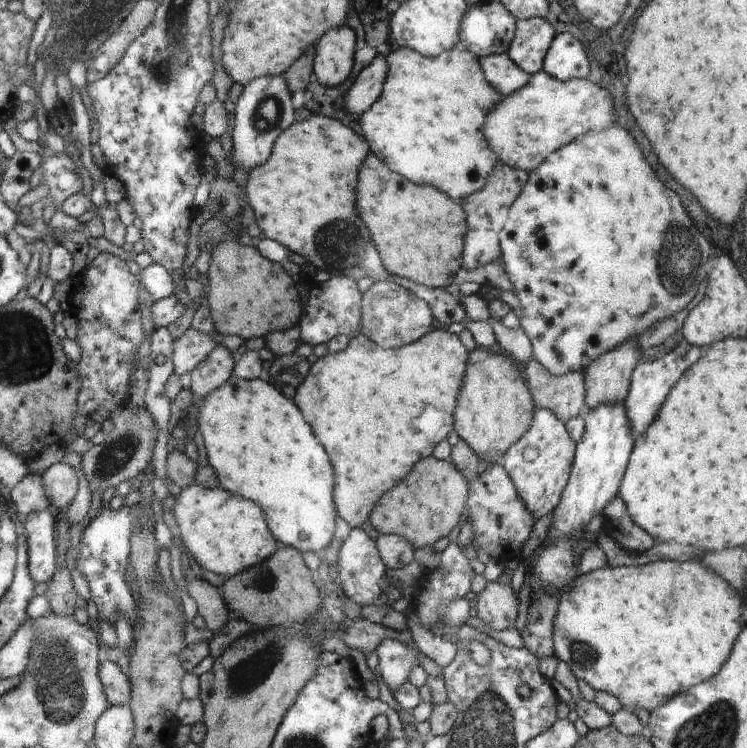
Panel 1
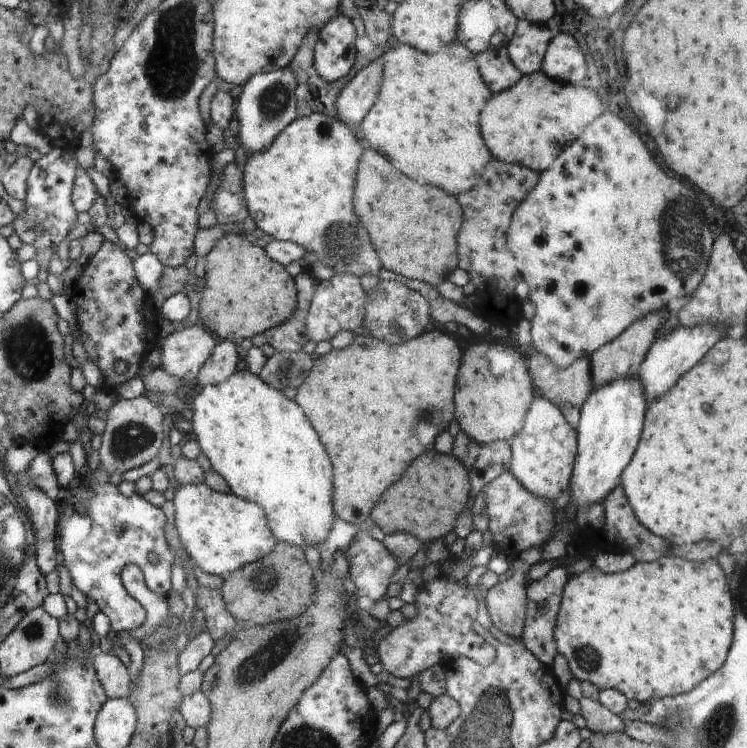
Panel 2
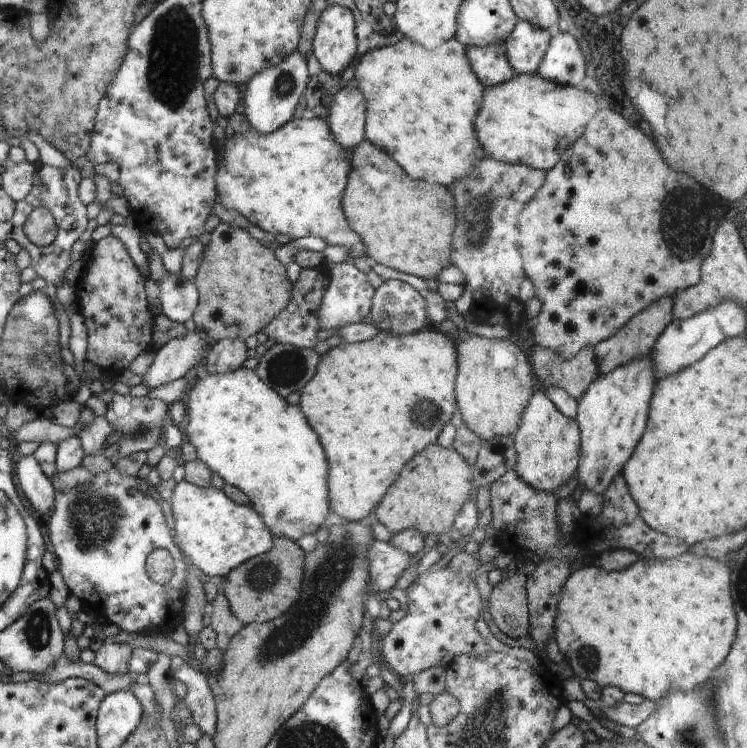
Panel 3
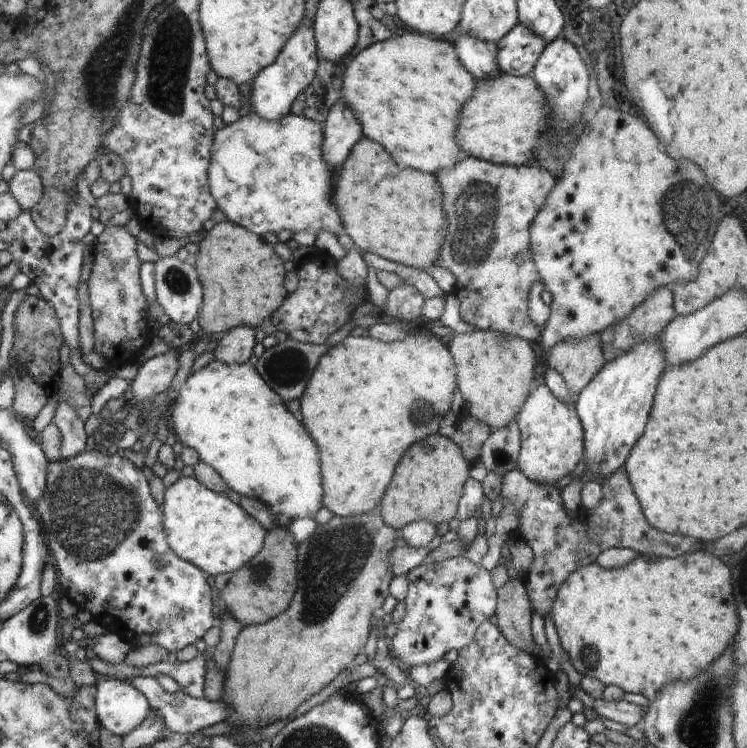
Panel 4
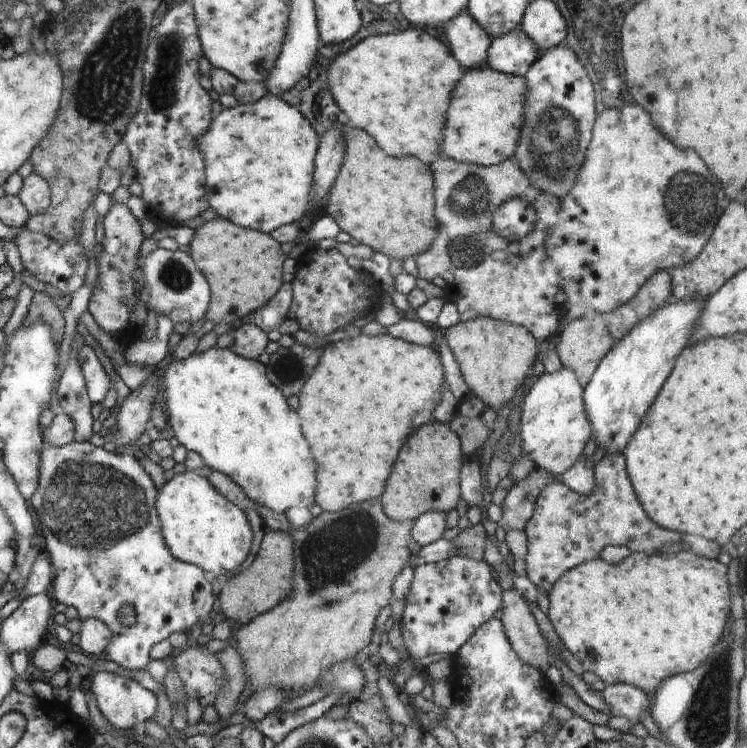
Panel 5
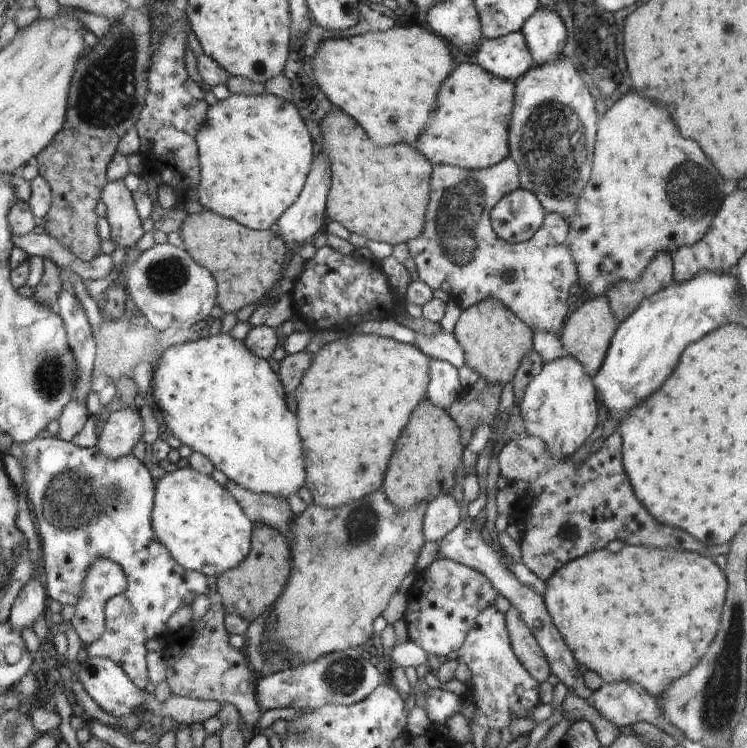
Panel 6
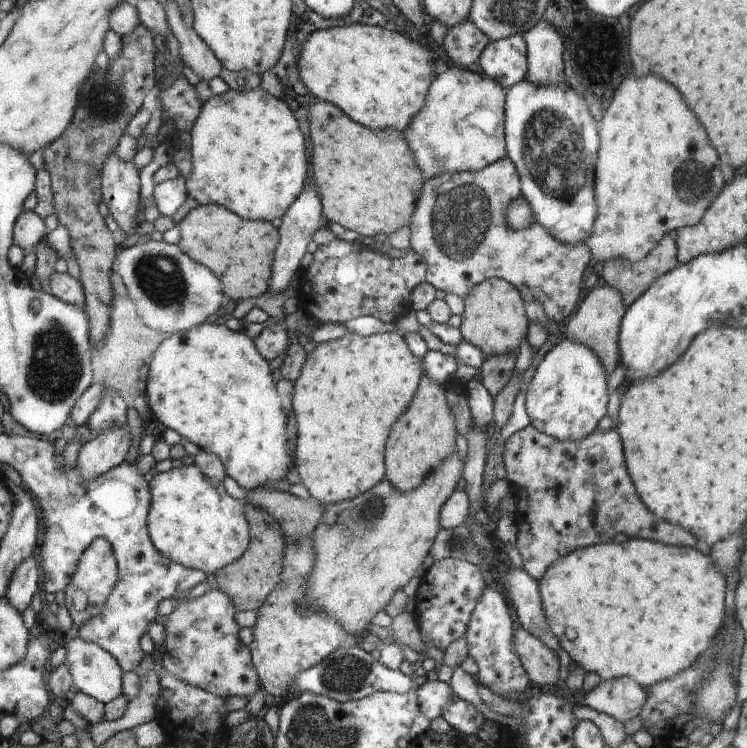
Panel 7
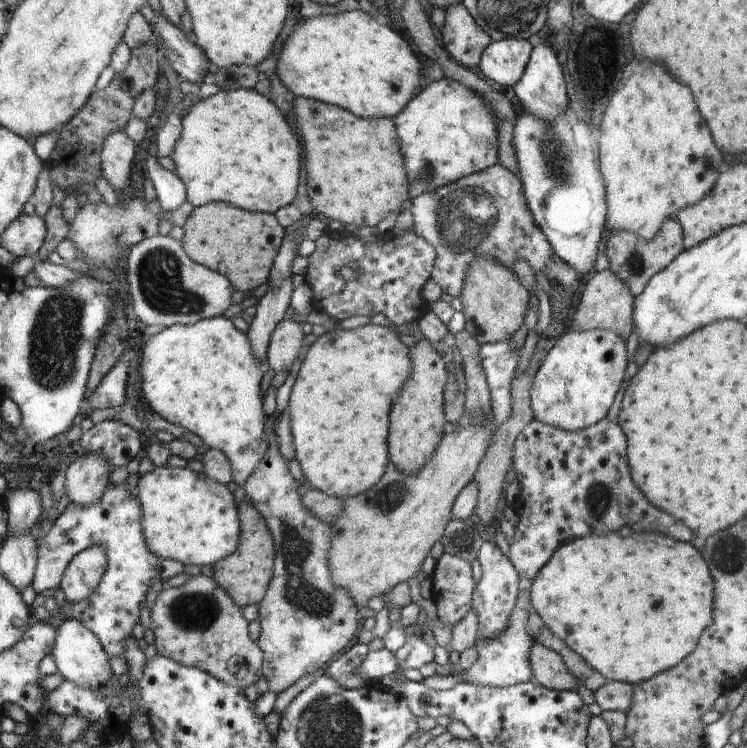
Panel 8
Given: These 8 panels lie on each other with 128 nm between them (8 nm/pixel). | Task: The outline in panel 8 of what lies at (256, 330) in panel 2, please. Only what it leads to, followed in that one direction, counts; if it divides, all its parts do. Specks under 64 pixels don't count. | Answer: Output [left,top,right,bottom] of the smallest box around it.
[184,202,286,293]

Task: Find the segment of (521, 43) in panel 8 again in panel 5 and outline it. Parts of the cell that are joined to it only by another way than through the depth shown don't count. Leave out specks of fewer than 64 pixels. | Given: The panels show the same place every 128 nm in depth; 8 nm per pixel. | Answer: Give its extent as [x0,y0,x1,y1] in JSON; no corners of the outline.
[487,27,540,77]

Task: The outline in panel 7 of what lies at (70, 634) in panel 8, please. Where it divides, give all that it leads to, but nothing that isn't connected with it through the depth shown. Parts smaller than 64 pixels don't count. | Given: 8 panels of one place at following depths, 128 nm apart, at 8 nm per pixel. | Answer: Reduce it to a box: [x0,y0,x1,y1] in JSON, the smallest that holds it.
[66,638,123,703]

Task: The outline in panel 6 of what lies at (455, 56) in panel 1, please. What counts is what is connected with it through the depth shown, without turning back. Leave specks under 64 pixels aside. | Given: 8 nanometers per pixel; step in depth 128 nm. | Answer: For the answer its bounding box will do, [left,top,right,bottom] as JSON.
[314,27,454,147]

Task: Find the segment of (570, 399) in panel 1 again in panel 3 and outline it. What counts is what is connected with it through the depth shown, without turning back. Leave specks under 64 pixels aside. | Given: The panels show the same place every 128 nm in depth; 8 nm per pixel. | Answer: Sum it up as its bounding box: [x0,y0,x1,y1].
[532,345,600,401]

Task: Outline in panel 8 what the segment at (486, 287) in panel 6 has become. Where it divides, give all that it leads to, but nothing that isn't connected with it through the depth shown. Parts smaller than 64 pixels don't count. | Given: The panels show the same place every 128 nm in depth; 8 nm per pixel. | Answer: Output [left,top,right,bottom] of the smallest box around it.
[409,162,584,299]

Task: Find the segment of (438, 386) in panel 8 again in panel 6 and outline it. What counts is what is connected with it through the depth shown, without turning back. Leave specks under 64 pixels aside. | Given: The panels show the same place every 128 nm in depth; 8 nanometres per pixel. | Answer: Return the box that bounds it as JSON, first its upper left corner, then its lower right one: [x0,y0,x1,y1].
[382,400,462,511]

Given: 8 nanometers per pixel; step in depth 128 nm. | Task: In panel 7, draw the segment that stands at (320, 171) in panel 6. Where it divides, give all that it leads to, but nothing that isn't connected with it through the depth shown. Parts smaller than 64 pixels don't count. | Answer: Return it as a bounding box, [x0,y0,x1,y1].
[270,183,327,291]

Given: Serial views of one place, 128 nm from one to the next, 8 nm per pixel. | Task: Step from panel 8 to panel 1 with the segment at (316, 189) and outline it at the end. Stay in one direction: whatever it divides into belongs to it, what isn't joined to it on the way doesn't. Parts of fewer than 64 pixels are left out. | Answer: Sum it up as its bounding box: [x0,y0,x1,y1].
[359,156,467,288]

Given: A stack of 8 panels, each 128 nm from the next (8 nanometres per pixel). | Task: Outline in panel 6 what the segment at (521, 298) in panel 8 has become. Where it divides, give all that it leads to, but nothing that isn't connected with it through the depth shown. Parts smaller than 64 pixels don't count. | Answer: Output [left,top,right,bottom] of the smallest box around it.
[452,297,533,388]

